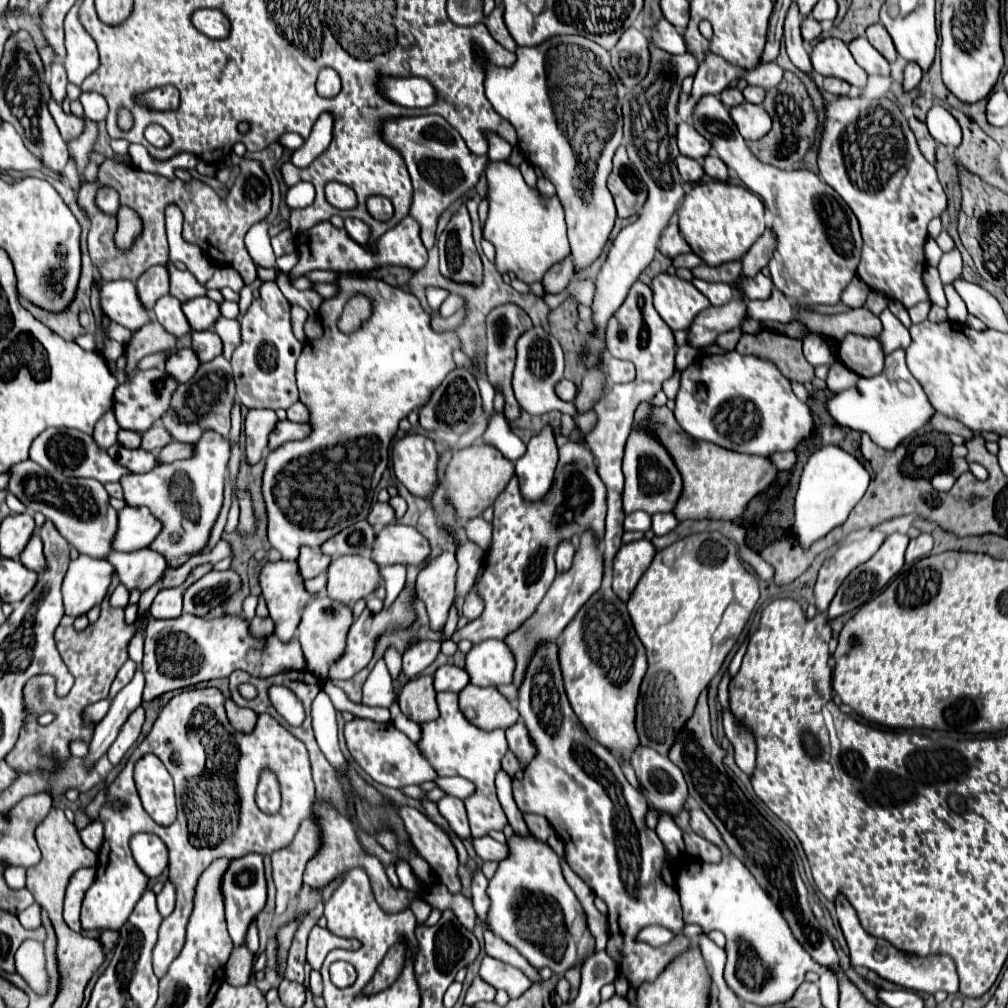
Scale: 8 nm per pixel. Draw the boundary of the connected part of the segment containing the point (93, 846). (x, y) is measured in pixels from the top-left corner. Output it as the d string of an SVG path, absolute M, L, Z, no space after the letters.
M93 823L93 827L89 825L85 831L79 831L79 835L81 835L81 839L83 839L83 843L91 849L91 851L99 851L99 847L101 847L101 843L103 843L103 825L101 823Z

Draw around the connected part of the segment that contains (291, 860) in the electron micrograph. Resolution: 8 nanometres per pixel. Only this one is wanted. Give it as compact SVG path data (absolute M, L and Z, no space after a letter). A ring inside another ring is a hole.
M305 819L295 833L291 845L275 851L273 861L273 881L276 887L275 915L280 916L287 910L287 901L297 897L303 885L303 871L307 861L315 855L319 845L317 829L311 819Z

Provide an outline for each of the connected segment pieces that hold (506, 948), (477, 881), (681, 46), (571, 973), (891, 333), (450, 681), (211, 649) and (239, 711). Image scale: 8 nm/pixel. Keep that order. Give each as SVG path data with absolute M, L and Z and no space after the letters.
M485 931L485 951L487 951L491 957L495 957L495 959L507 963L507 965L519 967L533 983L535 983L535 981L543 981L541 975L539 975L539 971L537 971L535 967L531 967L531 965L527 963L527 959L523 959L523 955L519 955L519 951L515 951L515 947L511 947L509 943L503 943L503 939L499 939L499 937L493 935L491 931Z
M475 871L475 875L473 875L473 905L475 905L479 921L483 923L483 927L487 927L487 911L489 911L487 879L481 871Z
M661 19L653 31L647 31L647 35L653 39L657 47L669 53L685 53L685 43L681 39L681 33L665 19Z
M575 967L575 969L569 969L567 973L565 973L565 979L571 983L571 995L569 995L569 1003L577 997L577 993L579 993L579 985L581 985L581 971Z
M885 309L879 315L879 319L883 323L883 331L881 331L881 335L877 339L879 339L881 347L883 347L883 353L889 355L895 349L907 349L909 343L911 343L911 337L909 337L909 331L901 325L901 321L889 309Z
M443 665L437 669L435 673L435 689L437 691L451 691L451 693L459 693L463 691L463 687L467 687L471 683L469 675L465 669L459 669L455 665Z
M181 615L165 621L151 619L145 633L145 657L141 665L145 675L143 701L201 681L229 677L235 669L243 669L255 677L269 677L283 671L301 671L305 667L297 639L291 643L281 643L275 635L253 639L249 635L249 623L243 617L223 617L213 621L195 615Z
M227 693L227 701L225 701L225 709L227 709L227 717L229 723L239 731L239 733L251 733L255 729L257 723L257 713L245 707L239 707L233 703L233 699Z

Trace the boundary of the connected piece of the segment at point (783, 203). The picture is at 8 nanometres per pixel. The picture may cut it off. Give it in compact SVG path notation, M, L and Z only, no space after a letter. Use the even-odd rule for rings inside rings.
M705 95L697 103L695 113L693 113L693 125L711 143L711 147L713 147L713 151L717 151L719 159L739 175L739 179L745 183L745 187L749 191L753 191L755 195L759 195L763 199L767 209L771 209L771 215L773 215L771 231L775 233L777 247L775 247L775 253L769 261L769 271L771 271L771 279L773 279L775 287L785 297L789 297L789 301L795 301L799 305L807 305L807 307L837 305L841 291L855 277L857 265L861 259L859 223L857 223L855 215L851 213L851 209L847 207L847 203L823 179L819 179L811 171L783 171L783 169L777 169L777 167L771 167L771 165L759 161L751 153L749 141L745 141L739 135L735 121L729 115L729 109L721 103L719 97Z

